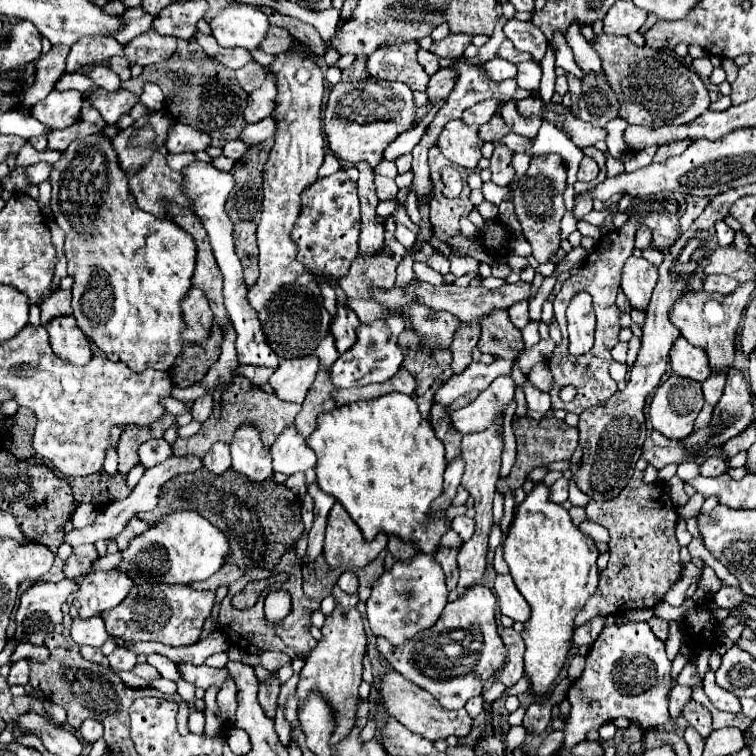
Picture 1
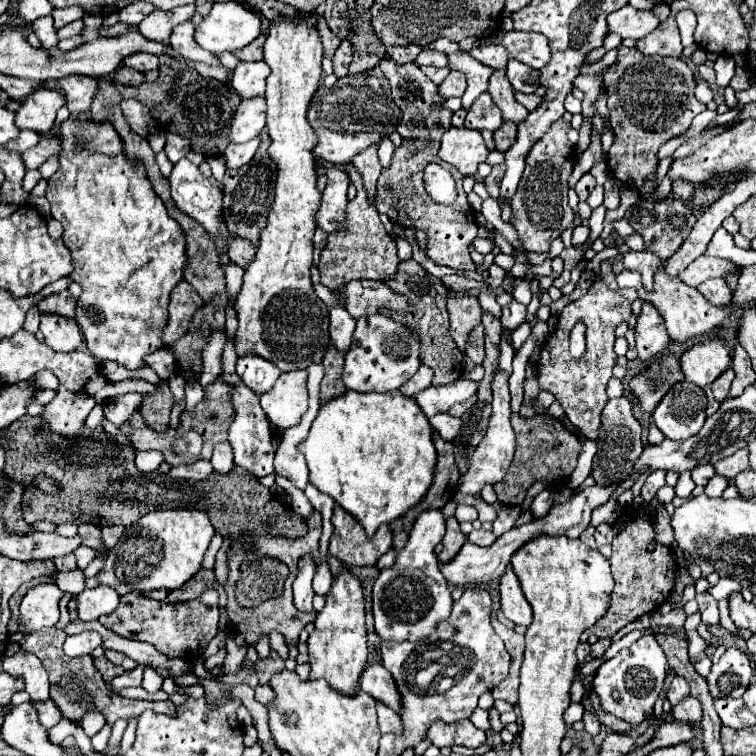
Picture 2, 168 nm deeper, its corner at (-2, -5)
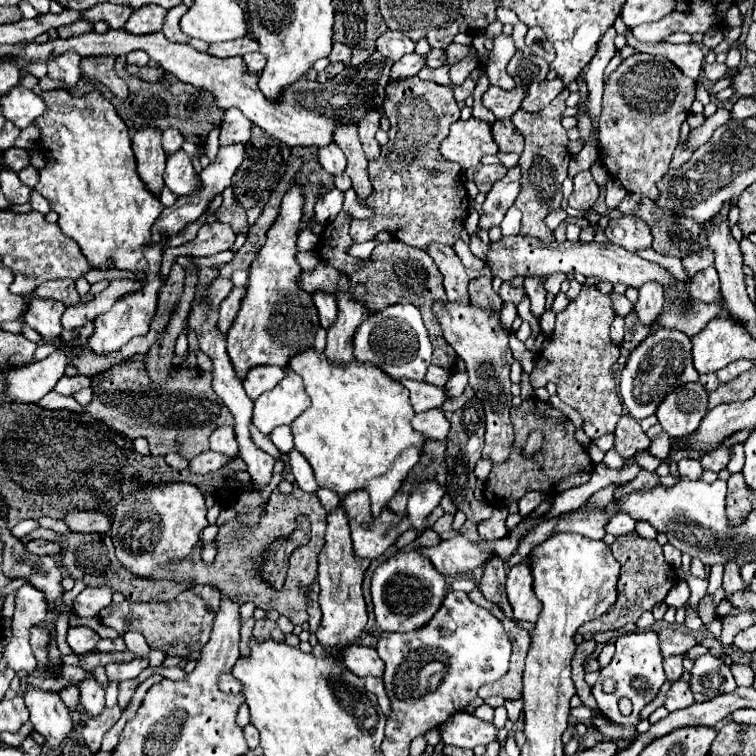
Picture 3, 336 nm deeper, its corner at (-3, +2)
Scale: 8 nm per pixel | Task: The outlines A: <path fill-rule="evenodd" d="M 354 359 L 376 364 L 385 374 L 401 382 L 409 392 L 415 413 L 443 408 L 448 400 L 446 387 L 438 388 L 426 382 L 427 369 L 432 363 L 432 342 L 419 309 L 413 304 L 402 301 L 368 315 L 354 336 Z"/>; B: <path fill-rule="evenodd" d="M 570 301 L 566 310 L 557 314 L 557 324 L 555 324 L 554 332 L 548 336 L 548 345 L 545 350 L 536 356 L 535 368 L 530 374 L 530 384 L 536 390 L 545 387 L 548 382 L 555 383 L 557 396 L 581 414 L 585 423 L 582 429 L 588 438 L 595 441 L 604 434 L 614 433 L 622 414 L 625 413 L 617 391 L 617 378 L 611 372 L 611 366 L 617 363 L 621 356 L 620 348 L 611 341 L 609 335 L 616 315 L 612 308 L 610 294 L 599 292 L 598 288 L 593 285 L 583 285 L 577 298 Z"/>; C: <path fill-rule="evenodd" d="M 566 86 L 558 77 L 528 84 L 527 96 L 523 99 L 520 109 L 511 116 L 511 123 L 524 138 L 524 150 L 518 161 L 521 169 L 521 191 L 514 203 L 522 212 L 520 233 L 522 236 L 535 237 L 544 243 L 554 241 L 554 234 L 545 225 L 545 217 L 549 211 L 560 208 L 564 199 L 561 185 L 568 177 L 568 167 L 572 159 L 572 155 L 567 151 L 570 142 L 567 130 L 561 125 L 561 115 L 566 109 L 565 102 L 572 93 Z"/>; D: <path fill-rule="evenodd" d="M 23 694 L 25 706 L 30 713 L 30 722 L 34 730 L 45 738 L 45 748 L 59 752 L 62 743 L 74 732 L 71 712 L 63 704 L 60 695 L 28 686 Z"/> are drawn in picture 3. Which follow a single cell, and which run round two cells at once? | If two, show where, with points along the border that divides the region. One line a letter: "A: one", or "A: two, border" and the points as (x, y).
A: two, border (398, 381), (402, 377), (407, 377), (425, 382)
B: one
C: two, border (566, 87), (536, 111), (520, 109)
D: one

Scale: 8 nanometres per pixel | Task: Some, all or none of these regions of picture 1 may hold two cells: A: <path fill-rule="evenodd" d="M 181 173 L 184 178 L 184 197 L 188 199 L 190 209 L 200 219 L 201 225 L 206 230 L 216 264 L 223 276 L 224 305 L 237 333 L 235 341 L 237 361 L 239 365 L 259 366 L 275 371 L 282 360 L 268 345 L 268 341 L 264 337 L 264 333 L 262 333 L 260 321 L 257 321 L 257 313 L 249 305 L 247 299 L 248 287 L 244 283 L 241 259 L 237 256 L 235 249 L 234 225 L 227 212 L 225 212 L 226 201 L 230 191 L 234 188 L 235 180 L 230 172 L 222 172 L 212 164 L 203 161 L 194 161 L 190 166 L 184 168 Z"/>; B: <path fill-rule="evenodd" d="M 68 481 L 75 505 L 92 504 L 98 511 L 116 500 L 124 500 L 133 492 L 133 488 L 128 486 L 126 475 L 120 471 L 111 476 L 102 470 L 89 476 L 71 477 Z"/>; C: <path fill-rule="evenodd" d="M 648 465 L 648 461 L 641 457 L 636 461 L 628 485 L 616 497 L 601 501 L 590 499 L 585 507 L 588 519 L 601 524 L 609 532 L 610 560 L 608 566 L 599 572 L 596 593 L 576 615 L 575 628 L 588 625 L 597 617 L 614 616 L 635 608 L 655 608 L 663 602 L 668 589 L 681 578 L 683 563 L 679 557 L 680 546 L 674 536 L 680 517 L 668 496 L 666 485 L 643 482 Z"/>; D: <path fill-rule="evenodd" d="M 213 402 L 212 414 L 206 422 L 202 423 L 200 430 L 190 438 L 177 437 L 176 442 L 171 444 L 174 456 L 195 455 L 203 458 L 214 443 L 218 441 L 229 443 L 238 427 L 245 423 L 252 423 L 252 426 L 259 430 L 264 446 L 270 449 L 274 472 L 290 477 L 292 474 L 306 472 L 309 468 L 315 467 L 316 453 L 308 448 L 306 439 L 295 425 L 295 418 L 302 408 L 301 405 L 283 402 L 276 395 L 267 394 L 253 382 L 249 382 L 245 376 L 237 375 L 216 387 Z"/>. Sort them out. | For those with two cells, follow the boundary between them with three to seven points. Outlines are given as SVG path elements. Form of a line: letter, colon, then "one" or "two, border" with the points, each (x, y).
A: one
B: one
C: one
D: two, border (294, 423), (291, 422), (275, 438), (270, 448)

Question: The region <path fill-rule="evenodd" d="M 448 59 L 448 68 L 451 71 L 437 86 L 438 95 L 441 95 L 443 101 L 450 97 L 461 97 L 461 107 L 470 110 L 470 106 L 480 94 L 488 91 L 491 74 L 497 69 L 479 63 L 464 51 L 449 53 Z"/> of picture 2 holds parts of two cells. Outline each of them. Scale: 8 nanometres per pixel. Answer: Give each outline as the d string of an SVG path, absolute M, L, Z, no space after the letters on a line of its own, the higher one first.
M464 51L449 53L448 59L449 69L461 71L466 76L467 88L465 95L461 97L461 107L470 110L470 106L480 97L480 94L488 91L491 74L497 69L479 63L472 55L469 55L468 52L464 53Z
M451 70L444 81L437 86L438 95L441 95L443 101L450 97L462 97L467 88L467 79L461 71Z

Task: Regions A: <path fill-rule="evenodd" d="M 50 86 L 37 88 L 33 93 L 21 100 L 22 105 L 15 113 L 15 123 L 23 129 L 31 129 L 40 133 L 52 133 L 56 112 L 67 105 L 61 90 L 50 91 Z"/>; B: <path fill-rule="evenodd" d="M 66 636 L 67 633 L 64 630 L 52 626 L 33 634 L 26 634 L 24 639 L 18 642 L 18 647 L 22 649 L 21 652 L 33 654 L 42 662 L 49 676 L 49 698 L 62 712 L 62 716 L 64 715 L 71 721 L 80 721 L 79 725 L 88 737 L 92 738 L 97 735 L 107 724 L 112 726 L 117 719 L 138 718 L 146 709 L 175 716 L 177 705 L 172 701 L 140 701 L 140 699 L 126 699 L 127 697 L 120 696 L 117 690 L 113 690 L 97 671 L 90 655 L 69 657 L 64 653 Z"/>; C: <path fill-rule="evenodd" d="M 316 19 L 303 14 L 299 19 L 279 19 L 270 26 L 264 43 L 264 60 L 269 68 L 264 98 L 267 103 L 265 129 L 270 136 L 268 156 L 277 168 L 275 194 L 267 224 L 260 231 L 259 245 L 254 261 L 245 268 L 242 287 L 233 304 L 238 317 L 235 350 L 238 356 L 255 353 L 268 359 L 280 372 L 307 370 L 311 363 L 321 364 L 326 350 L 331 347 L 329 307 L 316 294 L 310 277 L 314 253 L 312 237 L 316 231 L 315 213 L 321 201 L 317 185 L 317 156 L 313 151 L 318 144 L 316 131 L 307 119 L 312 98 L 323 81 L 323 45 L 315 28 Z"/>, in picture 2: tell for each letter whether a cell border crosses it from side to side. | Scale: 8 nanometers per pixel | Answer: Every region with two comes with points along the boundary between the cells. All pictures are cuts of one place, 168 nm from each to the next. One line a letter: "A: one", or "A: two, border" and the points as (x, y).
A: one
B: two, border (80, 721), (89, 710), (97, 710), (107, 723)
C: one

